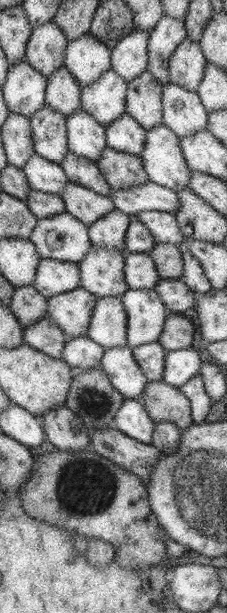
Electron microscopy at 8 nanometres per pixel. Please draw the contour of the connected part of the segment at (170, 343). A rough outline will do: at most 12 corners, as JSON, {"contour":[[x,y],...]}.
{"contour":[[169,312],[159,342],[166,351],[193,345],[195,327]]}

